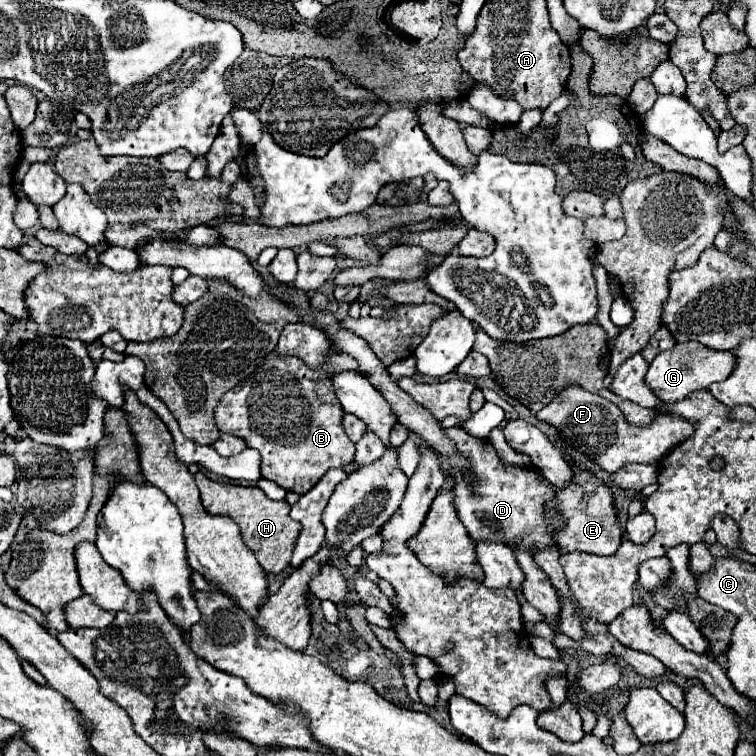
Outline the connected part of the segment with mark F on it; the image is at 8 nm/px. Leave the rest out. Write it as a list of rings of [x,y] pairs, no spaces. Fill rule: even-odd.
[[[580,386],[566,388],[548,406],[536,412],[536,418],[554,426],[572,448],[580,450],[584,456],[594,460],[604,472],[616,472],[628,462],[658,464],[668,454],[668,450],[678,446],[684,438],[692,436],[694,432],[692,422],[672,414],[658,414],[648,426],[648,430],[632,426],[624,420],[624,414],[616,404],[602,396],[590,394]]]

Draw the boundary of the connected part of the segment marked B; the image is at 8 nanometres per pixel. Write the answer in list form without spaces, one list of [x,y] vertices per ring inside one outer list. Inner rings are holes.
[[[330,346],[328,360],[324,364],[318,364],[316,368],[304,366],[304,360],[296,356],[288,356],[288,354],[280,356],[272,352],[250,380],[238,384],[236,388],[228,390],[224,398],[220,398],[216,406],[216,414],[214,414],[216,426],[218,430],[226,434],[246,440],[250,448],[256,448],[260,452],[262,476],[266,480],[276,482],[288,492],[306,494],[322,478],[324,472],[332,468],[344,468],[348,462],[354,460],[354,452],[356,452],[354,444],[350,442],[350,438],[346,436],[342,428],[344,410],[336,398],[336,390],[332,390],[332,374],[344,372],[346,366],[348,366],[348,372],[362,374],[358,368],[358,362],[350,354],[336,350],[334,346]]]

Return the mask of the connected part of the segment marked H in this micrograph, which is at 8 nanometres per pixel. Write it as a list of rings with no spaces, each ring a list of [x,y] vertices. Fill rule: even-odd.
[[[198,472],[194,480],[198,484],[204,508],[212,514],[230,516],[240,526],[244,544],[256,554],[260,566],[266,572],[280,574],[288,568],[294,542],[300,534],[300,522],[290,518],[290,504],[286,500],[280,500],[280,502],[270,500],[258,486],[234,486],[234,484],[212,482],[202,472]]]

